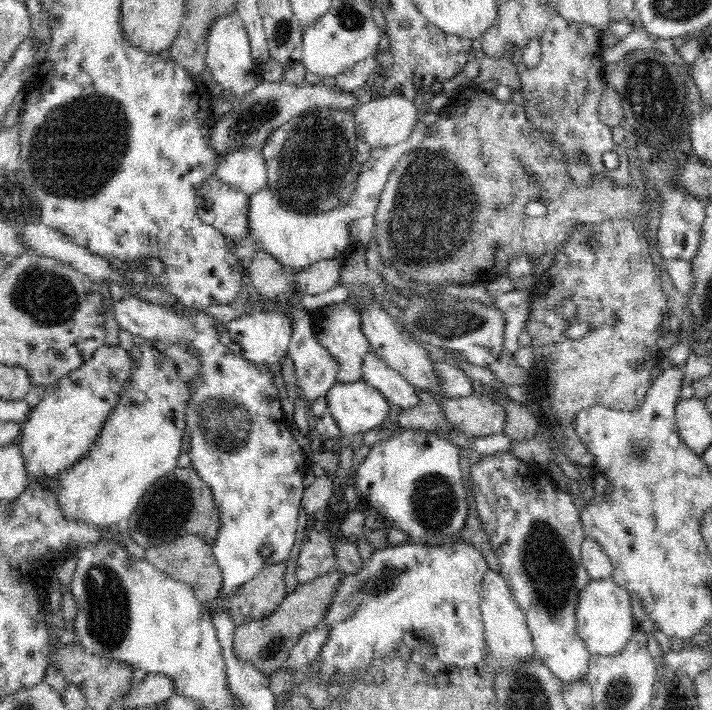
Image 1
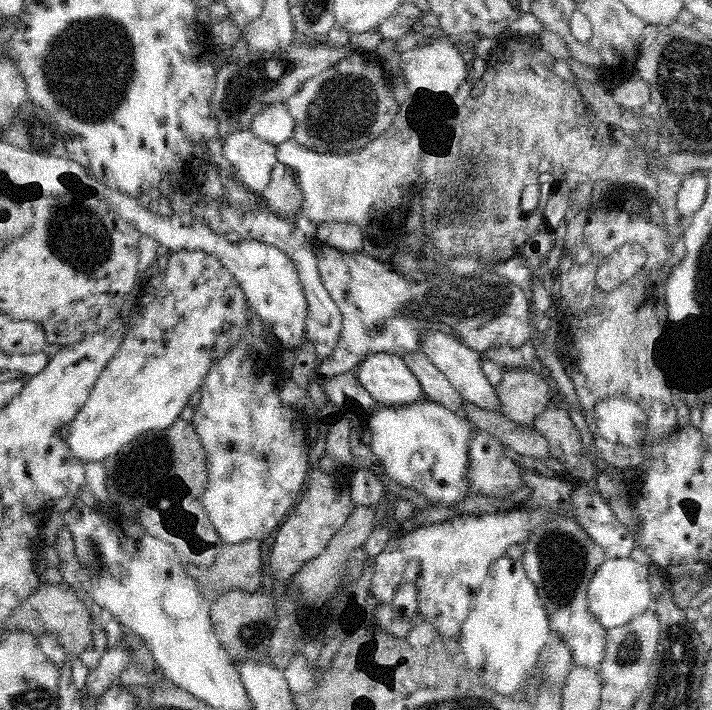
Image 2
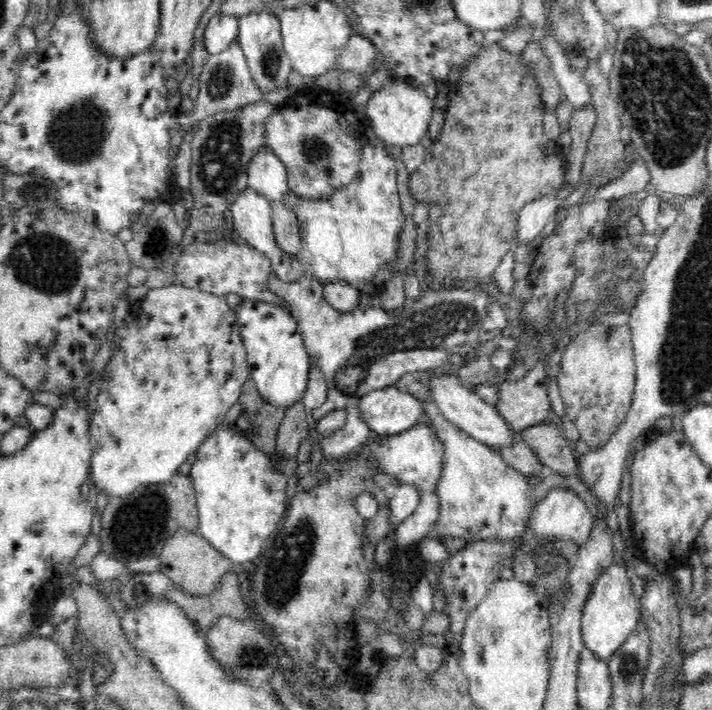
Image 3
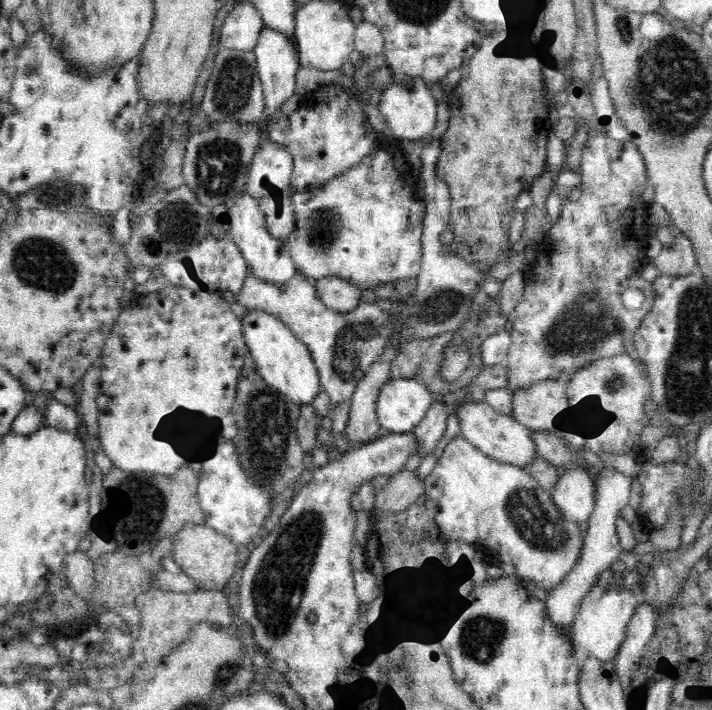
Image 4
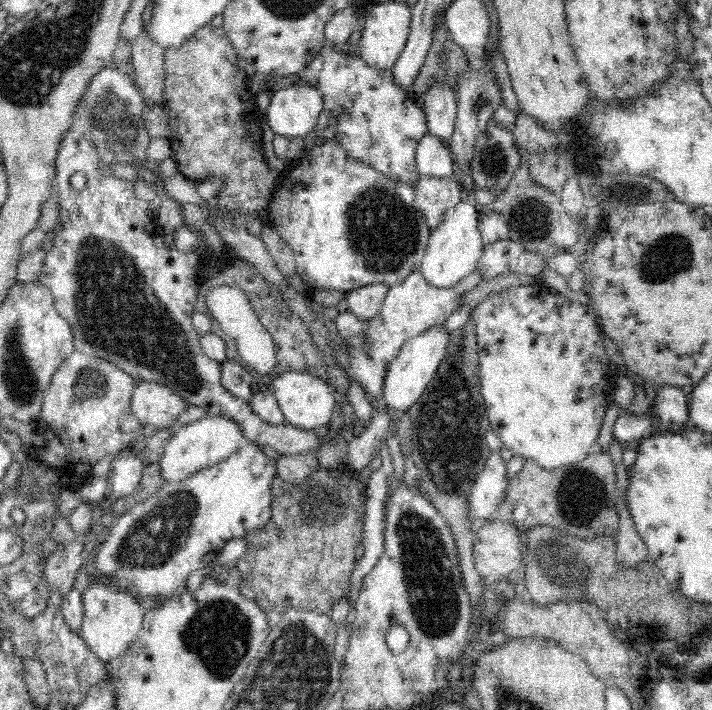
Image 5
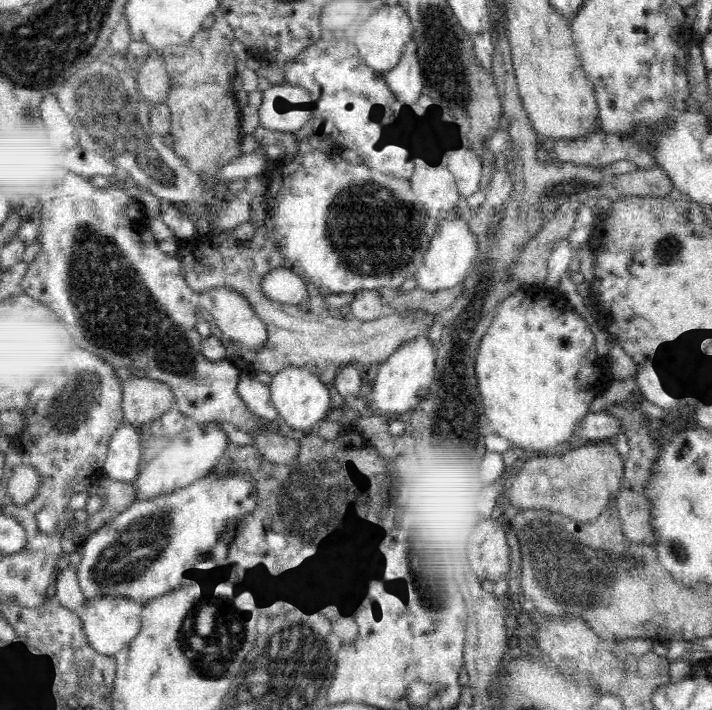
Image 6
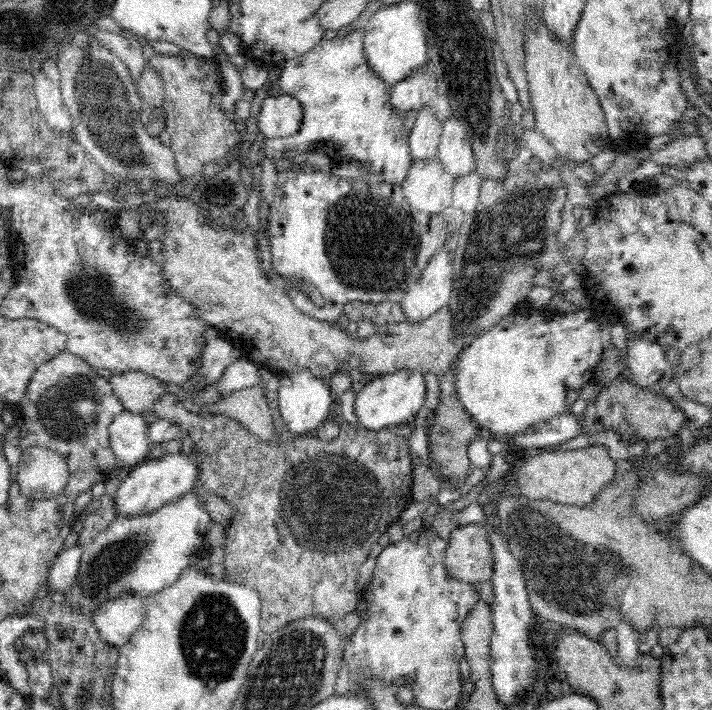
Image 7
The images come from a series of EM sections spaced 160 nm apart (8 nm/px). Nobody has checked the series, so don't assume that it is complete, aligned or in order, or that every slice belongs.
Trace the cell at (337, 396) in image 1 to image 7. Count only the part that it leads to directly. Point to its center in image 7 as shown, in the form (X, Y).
(302, 401)

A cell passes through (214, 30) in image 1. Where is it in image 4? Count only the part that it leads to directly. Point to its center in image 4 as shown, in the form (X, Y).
(241, 30)

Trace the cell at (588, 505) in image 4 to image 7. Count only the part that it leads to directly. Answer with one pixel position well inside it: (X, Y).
(129, 434)

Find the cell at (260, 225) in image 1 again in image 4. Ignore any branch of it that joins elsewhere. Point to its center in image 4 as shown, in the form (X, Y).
(366, 226)

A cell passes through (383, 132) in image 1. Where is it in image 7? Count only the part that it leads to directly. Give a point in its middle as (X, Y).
(280, 118)

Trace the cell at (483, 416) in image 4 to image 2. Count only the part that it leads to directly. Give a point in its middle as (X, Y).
(462, 366)

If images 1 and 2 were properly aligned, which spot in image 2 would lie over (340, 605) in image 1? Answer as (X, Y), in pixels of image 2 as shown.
(335, 590)

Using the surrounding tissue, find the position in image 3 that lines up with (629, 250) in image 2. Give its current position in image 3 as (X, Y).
(606, 272)

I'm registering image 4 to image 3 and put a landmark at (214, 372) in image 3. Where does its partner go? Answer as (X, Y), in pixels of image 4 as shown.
(213, 371)

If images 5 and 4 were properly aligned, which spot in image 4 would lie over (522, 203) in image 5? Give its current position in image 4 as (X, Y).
(189, 203)

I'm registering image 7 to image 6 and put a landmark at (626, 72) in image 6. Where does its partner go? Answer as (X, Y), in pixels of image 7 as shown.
(616, 77)

